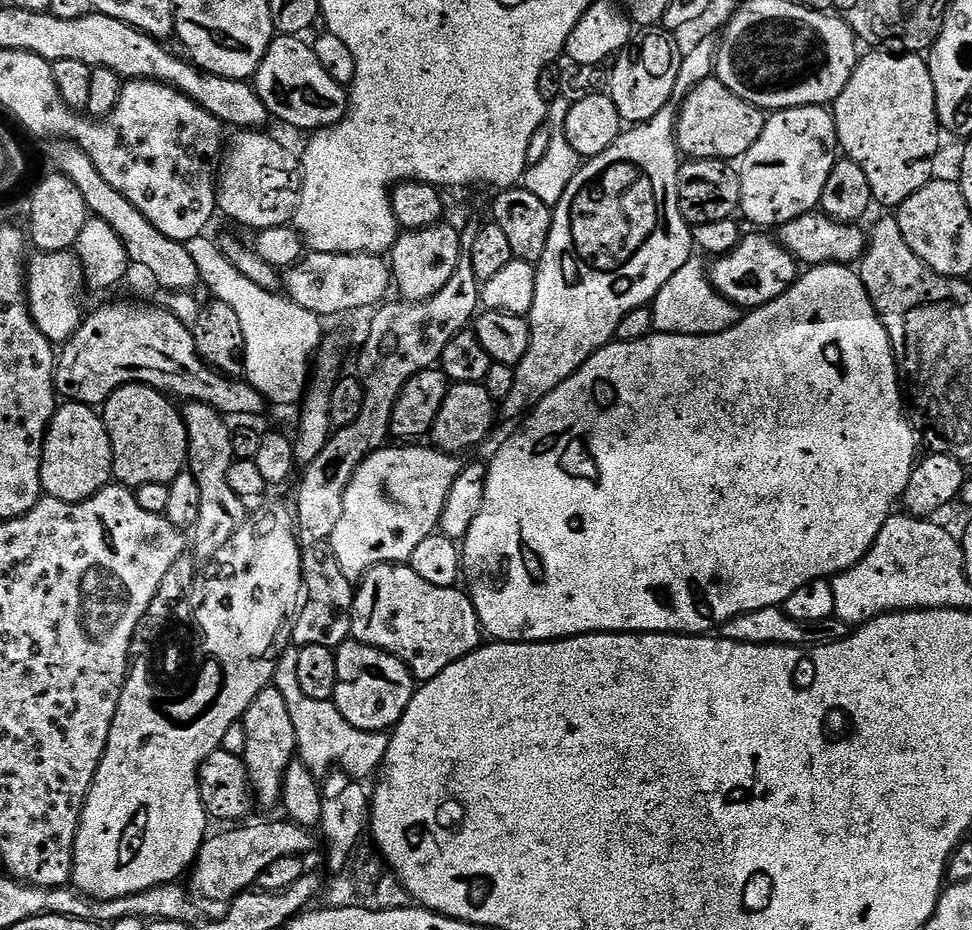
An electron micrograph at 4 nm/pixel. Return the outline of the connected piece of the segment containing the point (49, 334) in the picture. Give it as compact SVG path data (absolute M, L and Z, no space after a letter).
M75 251L36 252L26 265L28 305L33 322L53 346L63 346L80 329L80 291L85 291L84 271Z

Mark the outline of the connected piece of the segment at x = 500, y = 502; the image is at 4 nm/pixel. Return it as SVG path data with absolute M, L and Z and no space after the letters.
M818 264L807 269L774 302L753 308L730 330L713 336L679 336L656 332L642 337L638 341L622 341L607 344L599 348L587 362L583 364L562 386L558 386L535 409L527 413L524 424L500 449L493 460L487 461L486 492L482 498L478 516L470 526L470 530L462 541L462 580L466 585L468 597L472 599L474 610L480 619L480 626L485 637L502 644L543 644L550 640L567 640L569 636L591 636L593 632L671 632L673 634L712 634L715 633L730 618L738 618L742 614L750 614L754 610L779 608L798 590L806 586L806 582L827 580L839 576L848 568L854 567L864 555L870 551L883 524L893 515L892 508L901 499L905 486L910 480L910 474L918 463L916 444L918 433L909 417L906 415L906 404L902 399L900 375L896 373L896 359L892 354L892 343L882 326L868 295L864 283L860 280L859 271L853 270L847 264Z

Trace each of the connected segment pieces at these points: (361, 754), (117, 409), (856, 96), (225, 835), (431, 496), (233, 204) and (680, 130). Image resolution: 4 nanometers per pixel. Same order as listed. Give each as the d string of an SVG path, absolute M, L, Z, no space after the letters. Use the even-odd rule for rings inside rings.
M288 647L276 662L274 677L274 686L282 694L282 698L286 698L290 719L294 721L299 763L305 764L308 771L317 778L327 776L335 768L361 782L367 781L367 776L375 777L381 771L386 758L389 733L358 730L358 726L350 726L350 722L342 718L332 700L319 700L307 696L302 691L302 685L298 683L299 653L299 648Z
M124 384L102 405L102 419L112 447L112 480L133 490L151 484L170 485L188 463L188 431L181 409L169 397L148 384Z
M872 50L869 56L861 55L850 80L830 111L836 123L836 139L843 155L862 170L864 180L870 182L873 201L885 204L885 209L896 210L910 194L934 179L932 159L940 148L942 129L936 117L936 95L930 78L927 59L920 54L897 54L887 50Z
M287 818L279 819L264 820L261 824L250 825L249 828L232 826L229 827L232 828L229 832L220 832L217 836L209 835L200 847L196 863L190 869L191 891L197 897L205 896L208 900L230 902L239 892L249 891L255 885L258 874L262 874L262 870L266 870L270 862L278 862L278 858L287 856L300 856L318 844L311 827L295 824Z
M385 446L371 452L358 466L346 498L342 498L342 516L330 541L331 559L338 562L342 574L359 582L379 564L403 565L422 543L422 538L439 529L446 494L454 486L462 464L453 453L441 452L435 446Z
M241 129L232 135L217 171L217 211L253 232L289 225L295 217L303 188L299 155L257 129Z
M709 78L696 84L679 101L676 114L676 146L689 160L739 161L758 142L766 116L761 109L738 98L721 80Z

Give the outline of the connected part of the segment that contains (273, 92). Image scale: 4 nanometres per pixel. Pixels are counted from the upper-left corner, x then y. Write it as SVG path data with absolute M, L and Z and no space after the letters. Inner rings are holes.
M277 35L273 39L256 71L254 87L269 117L276 119L277 116L282 123L292 128L329 128L350 111L345 85L334 82L334 78L326 74L311 43L300 36Z

